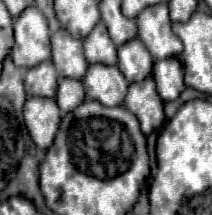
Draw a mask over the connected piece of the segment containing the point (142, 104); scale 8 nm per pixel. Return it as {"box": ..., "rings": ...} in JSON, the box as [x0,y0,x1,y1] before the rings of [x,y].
{"box":[125,78,163,134],"rings":[[[145,78],[141,82],[133,82],[129,84],[129,92],[125,94],[125,108],[129,108],[141,122],[141,130],[145,134],[151,134],[153,130],[157,130],[163,120],[163,100],[155,90],[153,78]]]}

